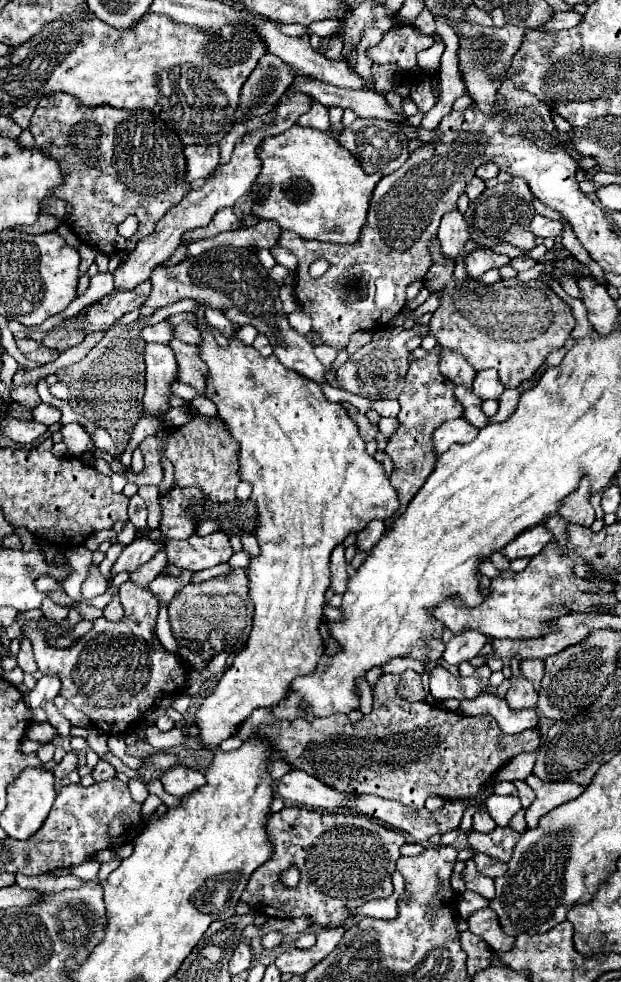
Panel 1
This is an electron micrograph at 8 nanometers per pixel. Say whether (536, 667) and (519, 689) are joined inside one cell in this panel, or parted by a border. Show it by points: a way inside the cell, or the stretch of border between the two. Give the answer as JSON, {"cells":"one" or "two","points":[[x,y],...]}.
{"cells":"two","points":[[521,661],[521,675],[524,675],[528,680],[530,680],[530,682],[532,682],[534,688],[537,691]]}

